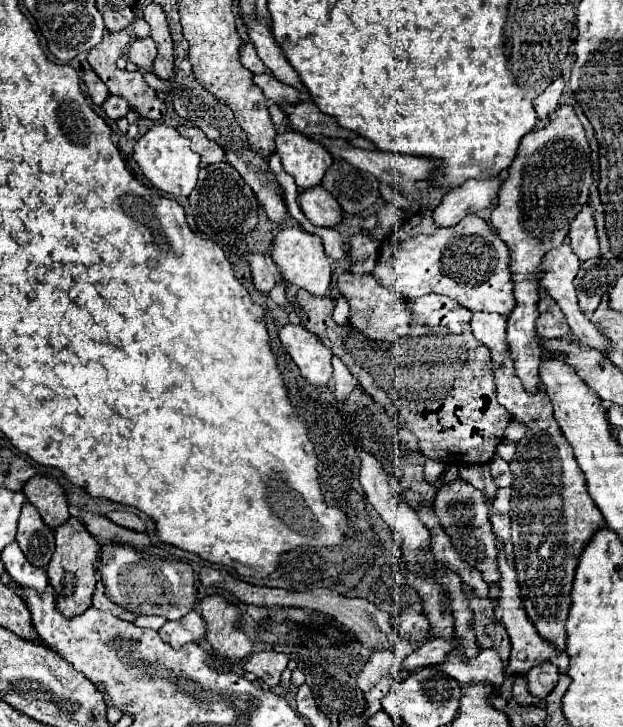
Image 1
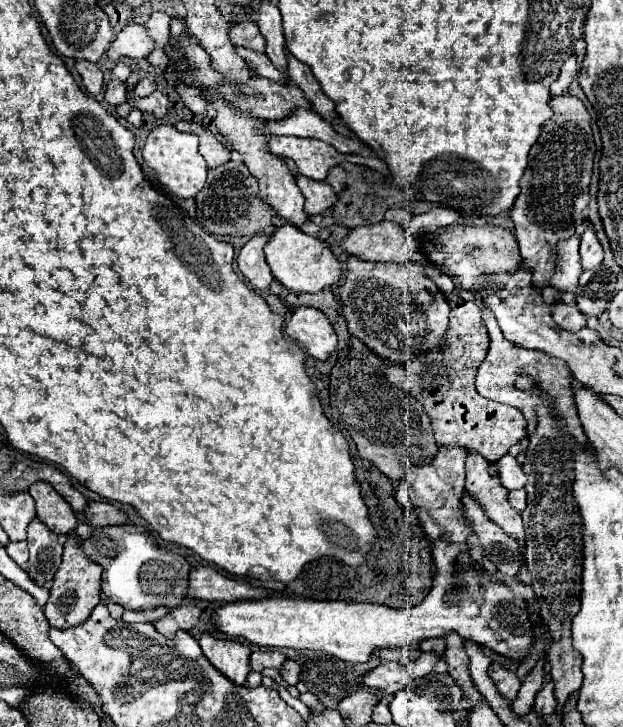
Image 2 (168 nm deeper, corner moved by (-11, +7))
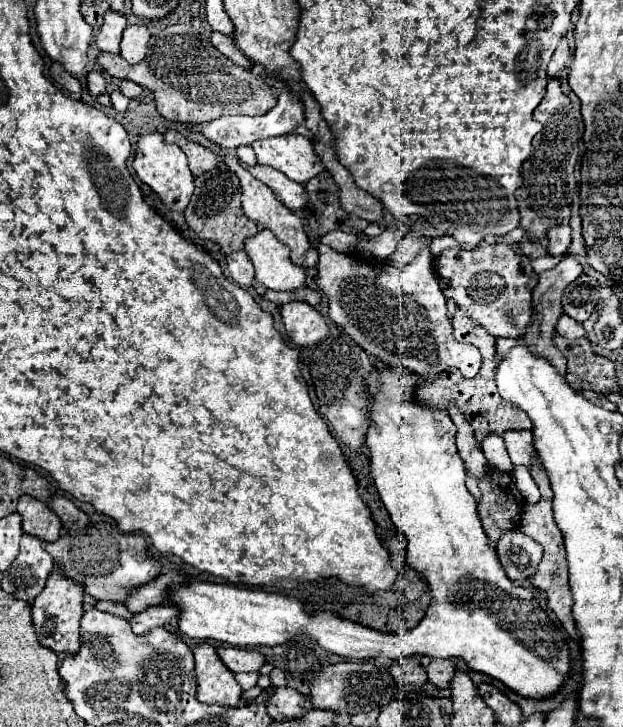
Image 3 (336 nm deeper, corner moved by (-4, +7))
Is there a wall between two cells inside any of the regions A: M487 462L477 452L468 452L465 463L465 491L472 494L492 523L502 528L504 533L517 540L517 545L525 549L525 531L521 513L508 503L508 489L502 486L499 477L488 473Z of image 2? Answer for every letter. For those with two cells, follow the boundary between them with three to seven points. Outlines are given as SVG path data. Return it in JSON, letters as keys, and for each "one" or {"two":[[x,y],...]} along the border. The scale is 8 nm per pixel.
{"A":"one"}

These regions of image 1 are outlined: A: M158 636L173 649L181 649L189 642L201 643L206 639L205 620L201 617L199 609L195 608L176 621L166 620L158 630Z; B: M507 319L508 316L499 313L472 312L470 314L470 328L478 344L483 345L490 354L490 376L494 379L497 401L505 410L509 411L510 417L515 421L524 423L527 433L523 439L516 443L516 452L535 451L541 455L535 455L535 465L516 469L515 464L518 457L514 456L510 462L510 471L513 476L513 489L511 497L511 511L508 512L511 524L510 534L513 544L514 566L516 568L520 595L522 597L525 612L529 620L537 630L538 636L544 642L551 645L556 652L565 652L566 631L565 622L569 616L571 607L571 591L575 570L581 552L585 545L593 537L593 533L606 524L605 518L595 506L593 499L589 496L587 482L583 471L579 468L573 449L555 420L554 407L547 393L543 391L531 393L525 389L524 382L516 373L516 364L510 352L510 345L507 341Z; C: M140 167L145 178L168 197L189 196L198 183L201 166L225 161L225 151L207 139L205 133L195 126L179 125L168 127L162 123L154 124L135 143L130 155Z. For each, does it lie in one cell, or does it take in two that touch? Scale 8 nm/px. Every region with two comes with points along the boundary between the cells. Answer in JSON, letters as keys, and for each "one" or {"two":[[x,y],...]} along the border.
{"A":"one","B":"one","C":{"two":[[176,128],[189,141],[189,147],[197,154],[201,165]]}}

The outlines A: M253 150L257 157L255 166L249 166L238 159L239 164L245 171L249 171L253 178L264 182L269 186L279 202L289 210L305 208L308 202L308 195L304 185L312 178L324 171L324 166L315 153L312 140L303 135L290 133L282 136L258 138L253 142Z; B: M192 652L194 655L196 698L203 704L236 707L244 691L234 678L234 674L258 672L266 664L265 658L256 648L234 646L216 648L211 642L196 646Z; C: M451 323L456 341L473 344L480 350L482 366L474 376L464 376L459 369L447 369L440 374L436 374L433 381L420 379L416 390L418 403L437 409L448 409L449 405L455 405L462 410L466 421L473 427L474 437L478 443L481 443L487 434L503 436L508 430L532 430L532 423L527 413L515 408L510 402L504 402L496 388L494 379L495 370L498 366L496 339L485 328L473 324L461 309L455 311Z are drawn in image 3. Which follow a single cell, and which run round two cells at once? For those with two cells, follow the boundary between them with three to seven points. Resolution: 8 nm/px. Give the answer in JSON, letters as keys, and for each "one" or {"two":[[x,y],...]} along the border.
{"A":{"two":[[256,164],[269,165],[278,169],[303,185]]},"B":{"two":[[216,648],[216,654],[220,661],[233,675]]},"C":"one"}

